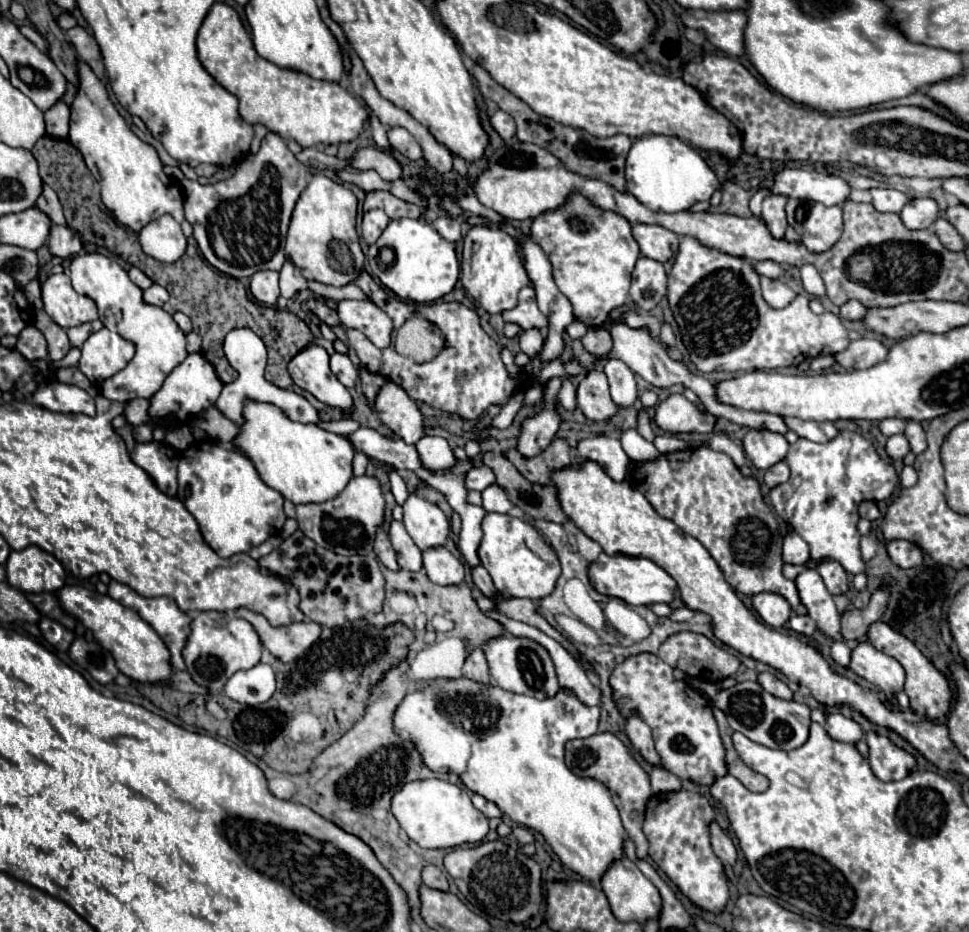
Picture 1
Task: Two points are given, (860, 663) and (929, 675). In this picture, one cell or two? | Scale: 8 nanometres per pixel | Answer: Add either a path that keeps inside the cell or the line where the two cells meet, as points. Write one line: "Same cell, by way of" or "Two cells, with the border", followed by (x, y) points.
Two cells, with the border (865, 640), (877, 650), (884, 652), (887, 656), (892, 656), (897, 662), (901, 663), (906, 672), (904, 690)

